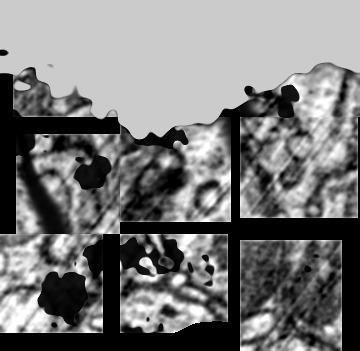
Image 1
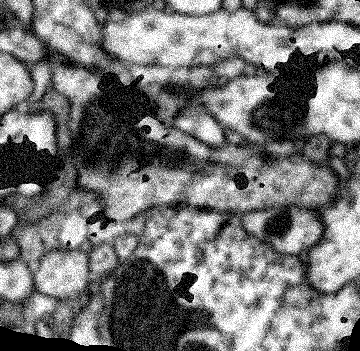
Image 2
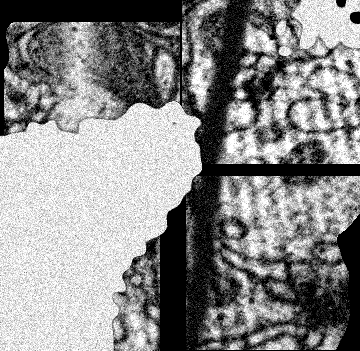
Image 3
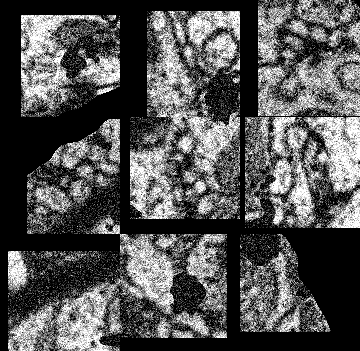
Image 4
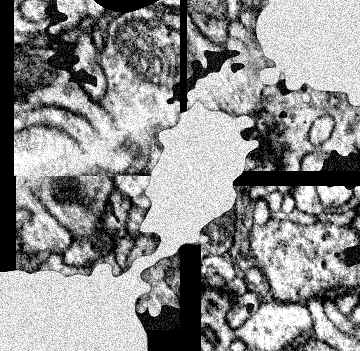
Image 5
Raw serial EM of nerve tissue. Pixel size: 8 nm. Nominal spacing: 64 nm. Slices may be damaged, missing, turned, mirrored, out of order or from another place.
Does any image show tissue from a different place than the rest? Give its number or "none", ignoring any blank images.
2

